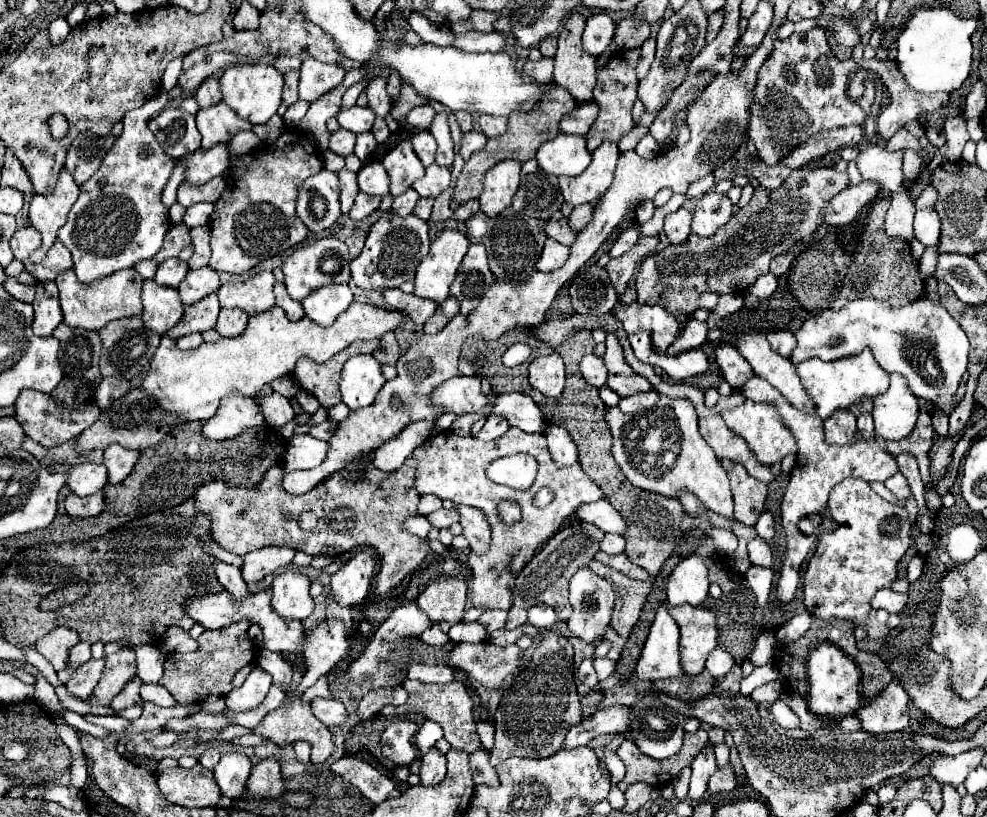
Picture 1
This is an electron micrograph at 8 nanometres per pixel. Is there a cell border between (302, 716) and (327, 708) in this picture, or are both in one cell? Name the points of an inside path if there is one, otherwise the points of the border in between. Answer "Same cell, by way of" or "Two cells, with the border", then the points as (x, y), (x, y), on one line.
Two cells, with the border (311, 703), (312, 713), (322, 723), (324, 723), (326, 727), (329, 727), (330, 729)

